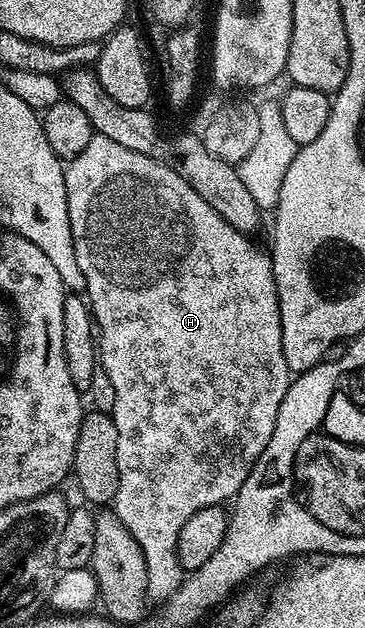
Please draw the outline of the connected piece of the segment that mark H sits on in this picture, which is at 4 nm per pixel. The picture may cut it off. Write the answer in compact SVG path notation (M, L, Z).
M94 133L92 140L88 140L88 148L84 148L80 156L69 159L64 169L76 264L80 264L80 272L84 272L84 294L96 323L100 366L116 390L112 417L116 424L116 468L120 472L120 484L116 488L112 512L140 544L144 564L148 564L147 599L154 601L155 598L155 603L161 604L176 593L184 577L178 559L180 528L184 528L184 524L188 524L190 517L200 508L225 503L238 493L240 484L248 480L248 472L252 472L260 452L264 452L268 440L272 440L272 432L276 428L276 412L280 412L280 404L290 387L292 375L284 360L282 321L274 269L269 253L265 249L262 251L253 242L253 237L232 228L232 224L225 222L210 207L208 200L199 196L179 174L152 160L147 154L132 152L132 148L116 144L116 140L108 140L108 136Z

